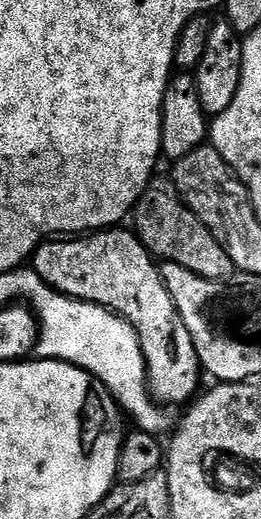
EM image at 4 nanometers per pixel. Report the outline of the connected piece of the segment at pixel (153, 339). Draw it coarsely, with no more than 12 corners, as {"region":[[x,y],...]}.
{"region":[[131,229],[45,240],[30,266],[136,330],[148,388],[180,408],[198,352]]}

